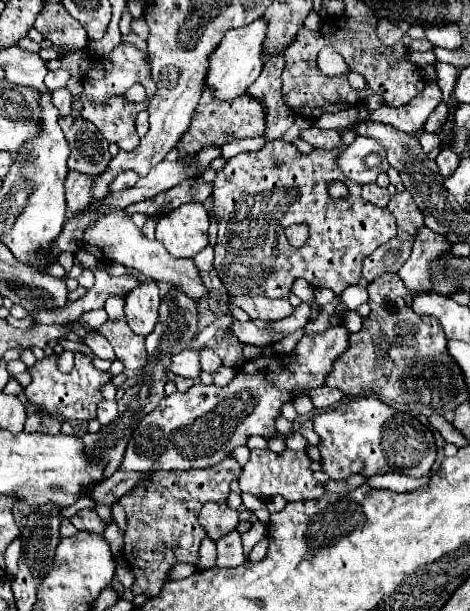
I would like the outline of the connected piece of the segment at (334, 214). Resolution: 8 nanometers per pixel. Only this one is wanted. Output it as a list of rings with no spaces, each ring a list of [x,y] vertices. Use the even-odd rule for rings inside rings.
[[[273,139],[265,149],[257,153],[241,153],[227,161],[227,165],[217,171],[213,181],[213,213],[219,223],[219,239],[215,245],[215,269],[223,281],[227,293],[231,295],[265,295],[265,297],[287,297],[295,279],[303,277],[313,287],[327,287],[341,295],[349,285],[361,279],[361,265],[367,255],[371,255],[379,245],[389,241],[395,233],[395,217],[385,209],[377,207],[361,197],[361,185],[355,181],[345,181],[347,177],[337,169],[337,157],[341,149],[313,149],[309,155],[297,151],[295,145],[283,139]],[[339,179],[343,181],[351,197],[333,199],[327,191],[327,183]],[[293,223],[303,223],[309,227],[309,239],[301,247],[293,247],[285,237],[285,227]]]

